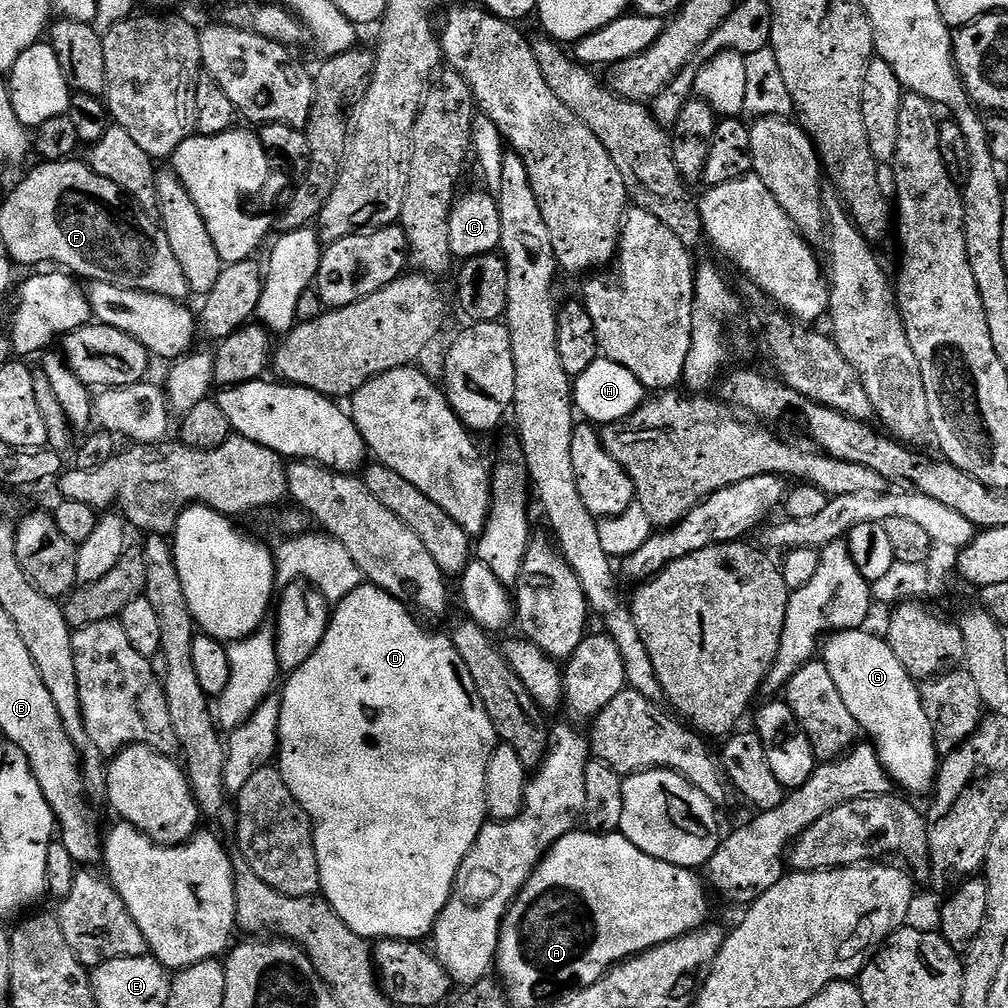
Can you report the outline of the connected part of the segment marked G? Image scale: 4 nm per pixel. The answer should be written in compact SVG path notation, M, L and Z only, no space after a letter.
M868 631L831 633L822 644L822 662L826 670L830 670L830 678L834 678L846 710L854 714L857 729L869 736L865 737L880 755L889 777L899 787L901 784L904 788L931 789L936 782L938 753L917 681L912 679L906 666L898 662L898 654L890 650L887 639L880 637L879 640Z

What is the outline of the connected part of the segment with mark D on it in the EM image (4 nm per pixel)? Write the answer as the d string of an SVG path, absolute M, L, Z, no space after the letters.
M367 582L346 594L346 598L342 598L331 609L331 621L321 644L306 662L283 681L278 767L286 786L290 786L290 794L294 794L302 810L306 810L312 820L320 871L320 892L328 905L340 915L340 920L346 922L350 930L365 938L376 936L385 940L420 942L423 936L433 935L436 920L452 897L458 870L489 819L486 770L498 737L486 706L482 706L482 698L478 698L478 686L474 686L474 678L470 678L470 670L466 670L466 662L452 644L451 635L427 632L408 612L411 612L409 605Z

